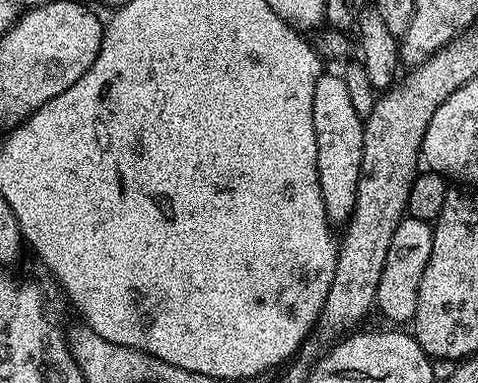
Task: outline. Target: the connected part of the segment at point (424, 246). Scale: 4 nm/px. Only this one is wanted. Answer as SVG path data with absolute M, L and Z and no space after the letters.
M408 216L400 221L394 230L394 238L390 238L390 250L386 250L386 266L382 266L382 278L378 282L378 294L375 307L384 314L388 320L393 320L393 325L407 325L414 318L418 310L418 286L422 286L422 274L426 274L426 262L430 262L432 249L432 224L426 220L419 220Z

